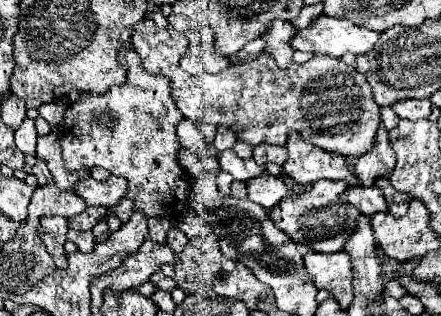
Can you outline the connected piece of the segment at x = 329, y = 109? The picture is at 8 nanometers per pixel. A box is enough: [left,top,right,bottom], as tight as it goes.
[131,18,379,158]

